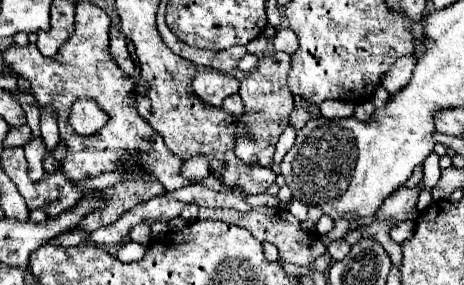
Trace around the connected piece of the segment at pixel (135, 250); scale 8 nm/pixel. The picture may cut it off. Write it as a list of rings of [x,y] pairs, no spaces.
[[[124,242],[120,250],[116,252],[116,258],[120,262],[136,262],[136,260],[142,260],[144,252],[146,252],[146,246],[136,244],[136,242]]]

